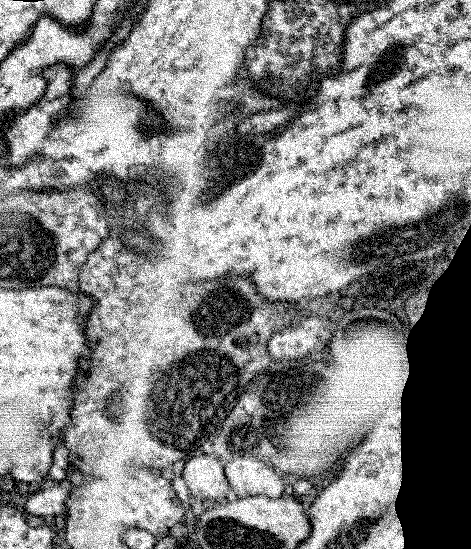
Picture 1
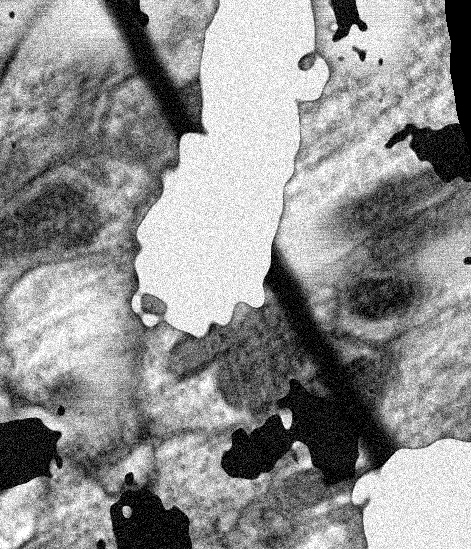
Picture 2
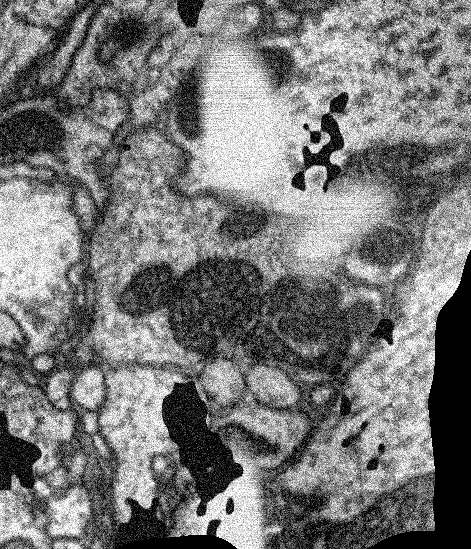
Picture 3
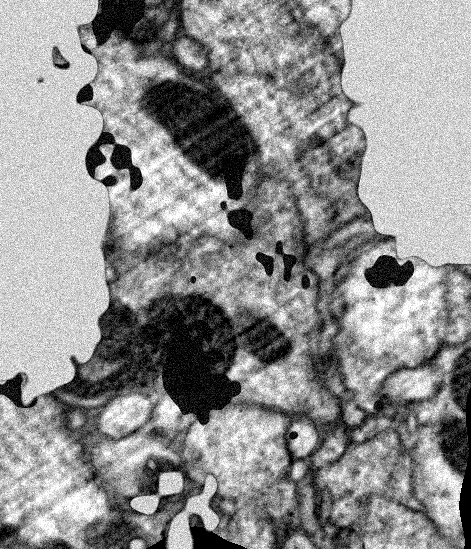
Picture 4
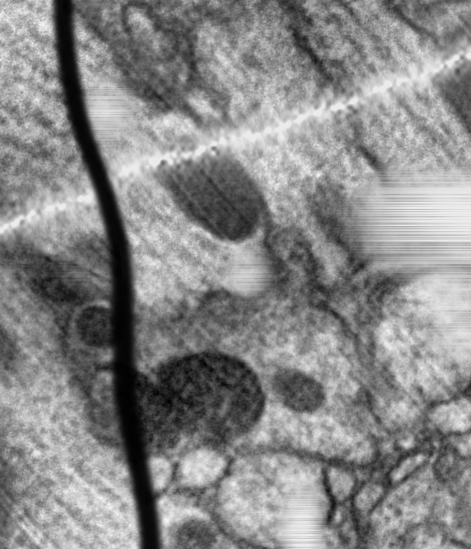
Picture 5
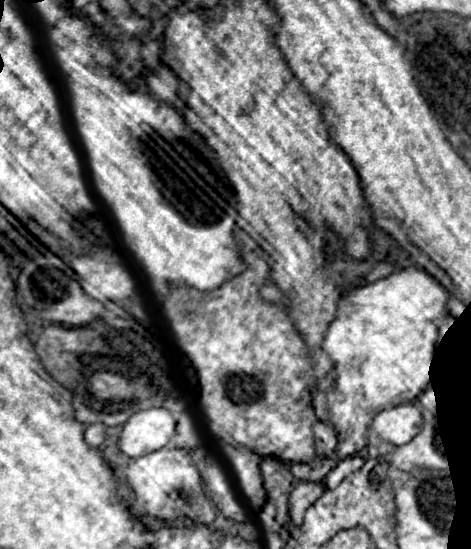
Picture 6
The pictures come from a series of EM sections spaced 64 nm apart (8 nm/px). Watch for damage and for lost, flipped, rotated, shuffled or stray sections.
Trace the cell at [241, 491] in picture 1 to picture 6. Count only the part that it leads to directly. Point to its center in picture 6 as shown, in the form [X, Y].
[152, 430]

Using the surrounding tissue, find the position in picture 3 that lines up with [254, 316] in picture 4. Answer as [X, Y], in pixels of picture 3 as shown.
[151, 273]

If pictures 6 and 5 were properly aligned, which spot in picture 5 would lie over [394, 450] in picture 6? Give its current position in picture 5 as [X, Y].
[459, 440]

